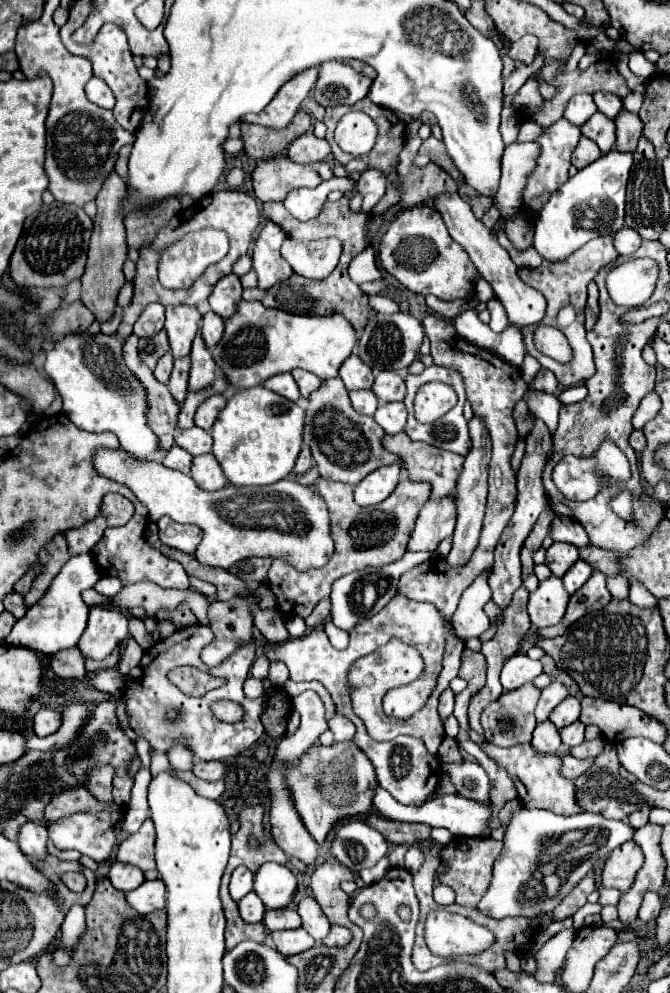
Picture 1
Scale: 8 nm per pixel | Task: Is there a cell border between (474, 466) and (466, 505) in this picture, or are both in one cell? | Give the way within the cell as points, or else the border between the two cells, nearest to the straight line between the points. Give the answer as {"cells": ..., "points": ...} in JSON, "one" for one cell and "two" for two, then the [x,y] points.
{"cells":"one","points":[[466,497]]}

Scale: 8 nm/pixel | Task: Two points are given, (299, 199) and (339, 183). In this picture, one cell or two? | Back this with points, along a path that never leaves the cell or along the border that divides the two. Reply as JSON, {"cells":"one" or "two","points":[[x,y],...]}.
{"cells":"one","points":[[319,193]]}

